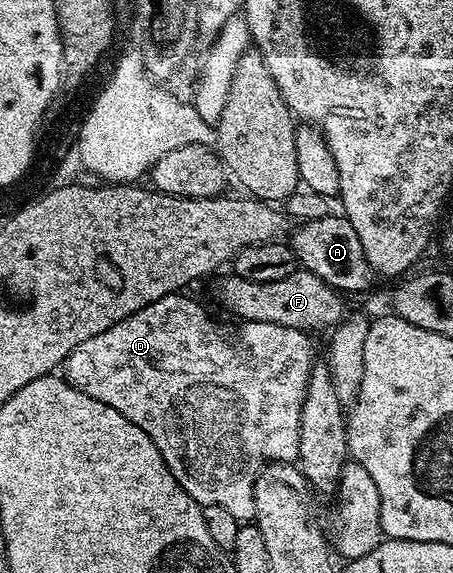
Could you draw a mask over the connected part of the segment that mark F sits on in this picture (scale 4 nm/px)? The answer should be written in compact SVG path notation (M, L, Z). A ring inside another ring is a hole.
M299 270L288 274L288 278L280 278L276 282L248 282L244 278L233 274L227 274L218 284L218 300L234 316L239 316L239 321L245 322L276 322L280 326L292 326L303 330L310 328L333 329L335 324L339 324L344 315L342 309L343 297L338 289L328 286L311 272Z

